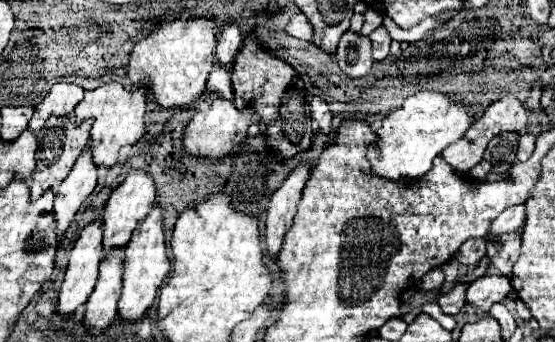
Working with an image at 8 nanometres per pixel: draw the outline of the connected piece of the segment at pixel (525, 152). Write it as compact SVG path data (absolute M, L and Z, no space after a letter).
M523 134L521 138L519 138L519 150L517 150L517 160L519 162L525 162L525 160L529 160L531 158L531 154L533 154L533 150L535 150L535 136L533 134Z

